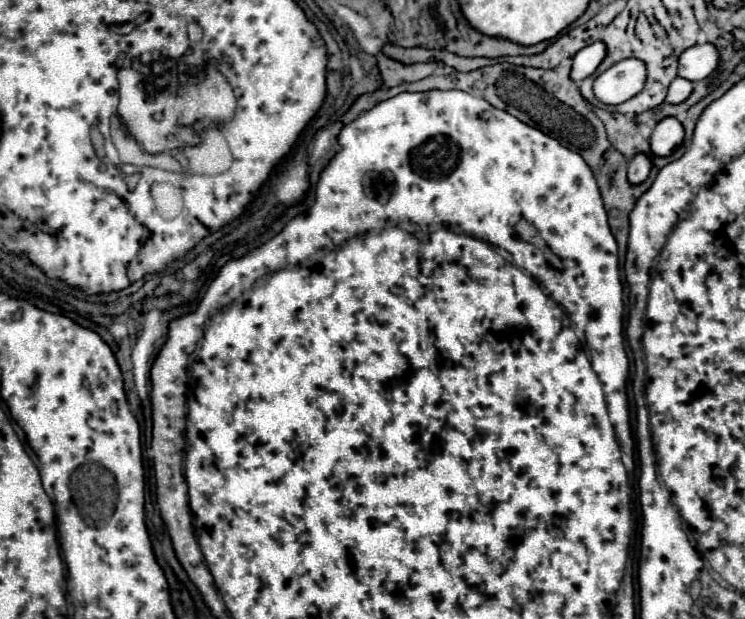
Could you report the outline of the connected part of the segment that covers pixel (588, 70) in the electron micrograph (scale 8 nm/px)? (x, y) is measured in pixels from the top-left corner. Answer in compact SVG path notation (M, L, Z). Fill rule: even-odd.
M594 41L592 45L584 47L582 51L578 51L574 55L574 65L572 65L572 73L570 77L574 81L582 81L586 77L590 77L598 65L604 61L606 57L606 45L602 41Z

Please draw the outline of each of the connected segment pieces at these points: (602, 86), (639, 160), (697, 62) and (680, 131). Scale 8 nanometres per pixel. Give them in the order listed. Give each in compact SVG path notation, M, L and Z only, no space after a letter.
M624 59L594 81L594 95L606 105L618 105L638 95L646 83L646 63L640 59Z
M638 153L638 155L628 163L628 179L630 179L630 183L634 183L634 185L636 185L636 183L642 183L642 181L648 177L650 169L652 169L652 163L650 163L648 155Z
M712 43L694 45L680 55L678 75L688 81L702 81L720 65L720 53Z
M664 117L656 127L654 133L650 135L650 145L652 153L666 157L670 155L684 139L684 127L676 117Z

